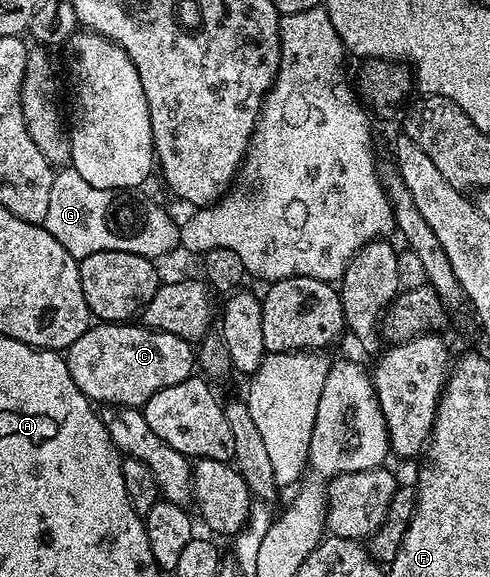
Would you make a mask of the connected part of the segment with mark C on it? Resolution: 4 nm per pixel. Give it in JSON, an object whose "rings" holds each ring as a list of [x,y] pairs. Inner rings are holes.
{"rings":[[[141,324],[91,325],[84,336],[65,351],[64,357],[72,380],[76,380],[76,388],[91,402],[108,406],[141,408],[160,388],[172,388],[172,384],[180,384],[196,370],[196,350],[191,343]]]}

